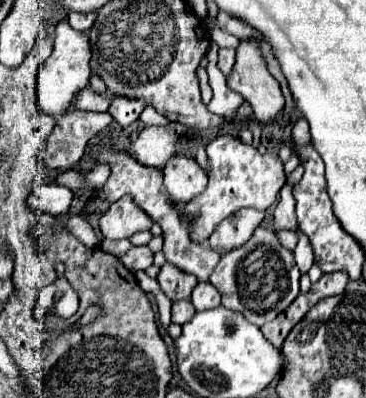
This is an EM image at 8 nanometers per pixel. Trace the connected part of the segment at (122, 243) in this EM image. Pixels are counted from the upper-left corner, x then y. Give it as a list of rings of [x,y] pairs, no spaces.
[[[106,238],[106,240],[100,242],[100,248],[106,250],[108,254],[120,258],[120,256],[124,256],[130,248],[134,248],[134,244],[132,244],[130,240],[108,240],[108,238]]]

